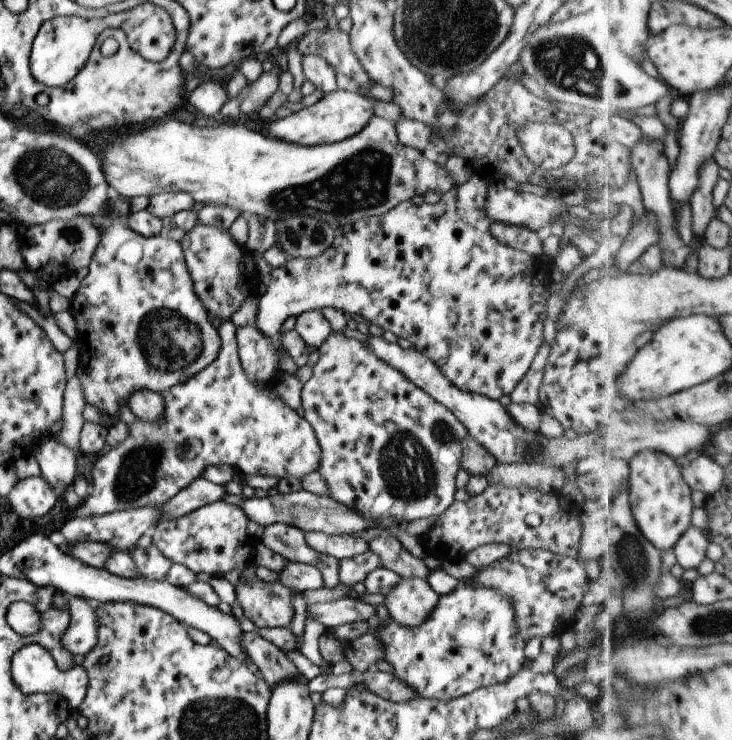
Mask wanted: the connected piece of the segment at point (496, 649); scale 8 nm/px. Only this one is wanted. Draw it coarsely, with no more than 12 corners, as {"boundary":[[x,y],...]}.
{"boundary":[[460,582],[376,634],[393,674],[450,700],[528,668],[511,601]]}

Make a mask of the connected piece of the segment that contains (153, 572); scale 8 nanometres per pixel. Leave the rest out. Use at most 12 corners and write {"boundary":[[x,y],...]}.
{"boundary":[[152,543],[131,550],[140,578],[161,581],[173,563]]}

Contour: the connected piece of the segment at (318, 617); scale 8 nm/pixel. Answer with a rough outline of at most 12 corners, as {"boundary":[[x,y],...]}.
{"boundary":[[359,599],[307,606],[326,629],[368,621],[375,606]]}

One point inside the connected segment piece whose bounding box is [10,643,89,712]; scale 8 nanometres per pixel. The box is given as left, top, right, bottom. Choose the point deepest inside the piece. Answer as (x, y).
(32, 669)

